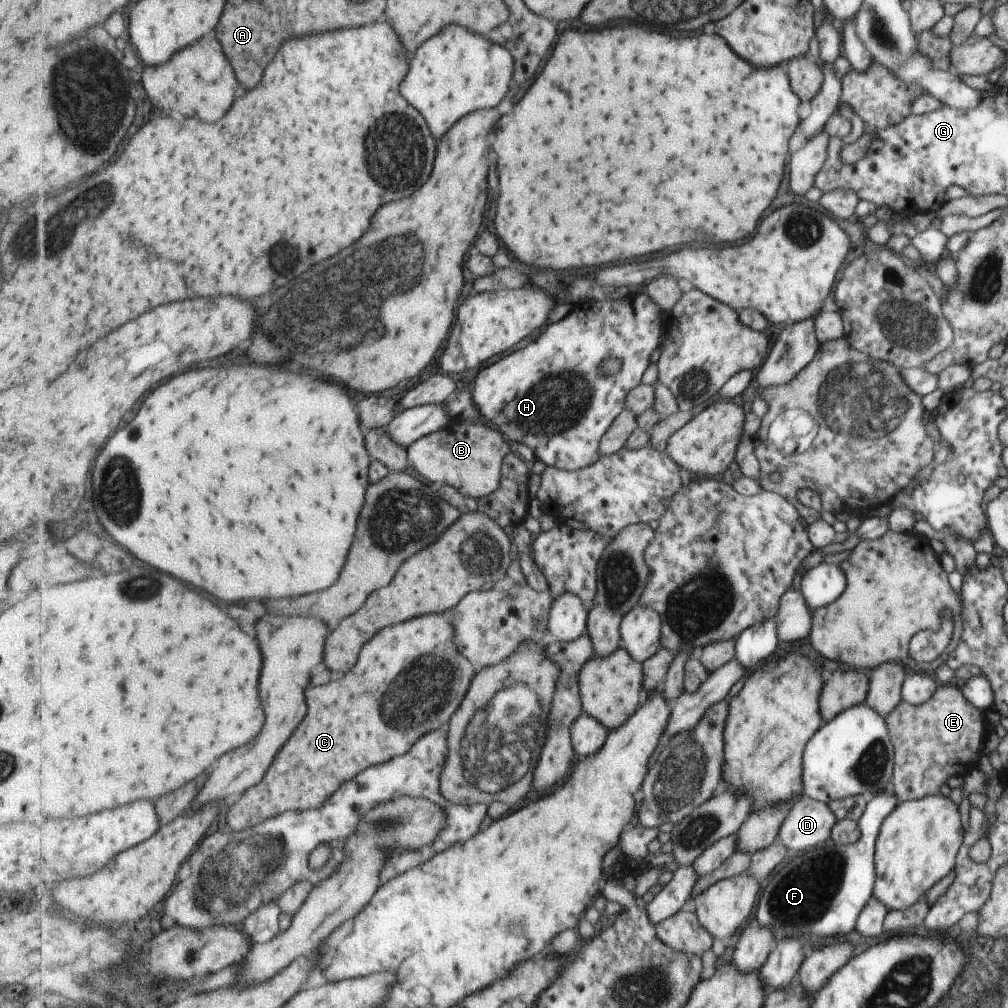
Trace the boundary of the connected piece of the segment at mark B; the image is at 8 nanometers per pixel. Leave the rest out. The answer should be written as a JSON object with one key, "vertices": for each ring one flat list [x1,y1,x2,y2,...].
{"vertices":[[481,416,475,419,455,419,452,424,443,430,421,437,408,446,411,465,417,472,431,483,449,485,461,493,467,499,478,499,493,494,499,487,502,479,502,466,505,457,511,450,510,441,500,431,487,426]]}

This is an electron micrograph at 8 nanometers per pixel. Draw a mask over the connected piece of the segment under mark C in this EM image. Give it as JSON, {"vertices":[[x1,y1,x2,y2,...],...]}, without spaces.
{"vertices":[[449,613,423,615,403,624,385,627,364,646,357,666,349,674,337,682,309,688,309,714,305,716,305,722,301,722,301,726,295,730,289,746,277,754,273,770,269,770,263,781,247,789,231,806,227,814,229,826,244,831,287,811,320,809,343,782,353,780,369,766,380,765,407,754,421,737,447,727,452,716,460,709,477,673,474,664,456,645,455,634]]}

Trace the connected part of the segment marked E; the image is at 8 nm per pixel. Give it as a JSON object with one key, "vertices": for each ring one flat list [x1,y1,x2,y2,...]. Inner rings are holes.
{"vertices":[[943,684,937,686,933,694,920,705,912,705,899,701,896,707,884,718,887,722,888,737,892,747,895,748,895,766,892,768,893,794,899,802,912,801,928,794,941,794,945,786,949,786,949,778,963,776,967,771,977,771,977,762,981,762,981,755,987,754,983,748,989,728,994,730,994,725,989,723,987,710,979,710,968,701,957,688,957,685]]}

